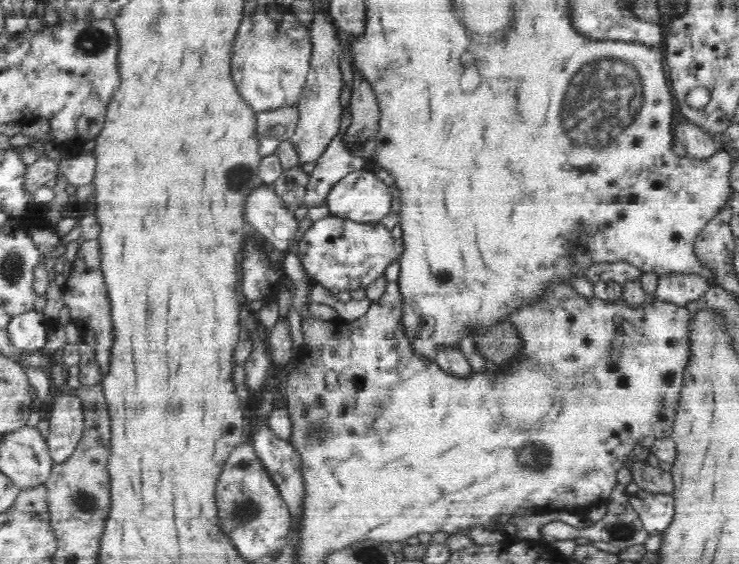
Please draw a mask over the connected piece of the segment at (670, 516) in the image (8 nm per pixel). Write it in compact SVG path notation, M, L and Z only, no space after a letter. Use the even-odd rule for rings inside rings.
M644 491L637 495L628 495L629 504L639 515L642 527L648 535L662 535L674 522L676 508L673 498L650 496Z

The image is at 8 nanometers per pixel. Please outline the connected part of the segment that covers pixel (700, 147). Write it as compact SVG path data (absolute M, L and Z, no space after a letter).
M683 119L676 126L674 139L684 144L688 159L700 162L710 160L722 150L713 135Z

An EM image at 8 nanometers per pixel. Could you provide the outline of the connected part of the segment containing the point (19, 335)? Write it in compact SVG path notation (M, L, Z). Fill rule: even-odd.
M32 309L8 325L11 341L24 352L40 352L52 330L60 327L58 319L49 318L43 310Z

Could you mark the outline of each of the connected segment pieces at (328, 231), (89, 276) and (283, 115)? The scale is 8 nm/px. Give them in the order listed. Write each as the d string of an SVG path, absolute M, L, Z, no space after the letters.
M332 215L312 223L297 247L296 256L311 284L320 284L328 292L354 292L386 276L386 268L400 262L406 252L403 239L394 238L382 223L358 224Z
M98 239L85 240L80 244L71 275L67 278L66 284L62 286L62 291L71 320L80 331L81 341L92 347L100 375L105 377L110 372L111 354L115 343L115 326L112 318L111 298L101 269L101 256L102 245Z
M297 108L257 114L259 152L263 157L274 154L281 142L291 140L298 122Z

